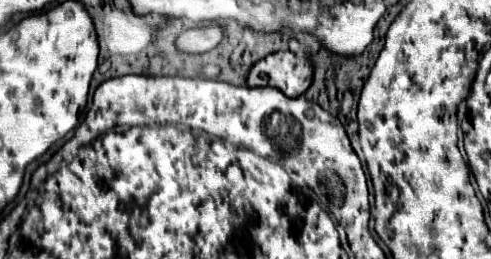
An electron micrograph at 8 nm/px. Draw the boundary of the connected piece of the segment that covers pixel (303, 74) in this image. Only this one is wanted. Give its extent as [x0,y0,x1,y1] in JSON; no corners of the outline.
[248,50,314,96]

